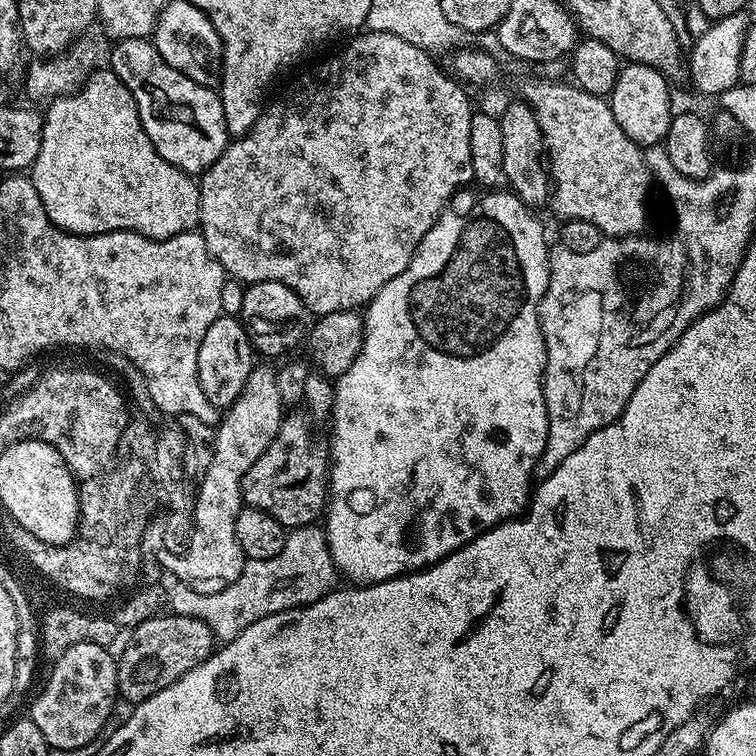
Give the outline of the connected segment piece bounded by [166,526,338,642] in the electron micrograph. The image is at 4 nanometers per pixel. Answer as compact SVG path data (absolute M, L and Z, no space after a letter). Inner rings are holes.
M309 526L307 528L293 528L284 537L282 554L278 554L269 560L248 560L245 563L242 574L233 584L226 586L217 592L196 592L189 584L184 584L175 578L169 579L166 584L166 604L175 615L193 616L206 626L210 626L213 637L217 641L227 642L238 638L254 622L266 618L270 614L289 612L292 608L302 608L305 604L312 604L315 600L321 600L329 592L337 587L338 573L336 564L330 554L328 534L323 527Z

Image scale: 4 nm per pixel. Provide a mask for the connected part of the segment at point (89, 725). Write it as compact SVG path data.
M79 642L62 654L60 660L51 665L52 673L40 692L40 697L32 704L30 719L42 730L49 749L61 748L62 750L74 750L75 748L87 748L93 742L92 739L104 728L108 715L112 712L112 703L117 703L116 690L116 665L117 661L107 647L96 645L94 642Z

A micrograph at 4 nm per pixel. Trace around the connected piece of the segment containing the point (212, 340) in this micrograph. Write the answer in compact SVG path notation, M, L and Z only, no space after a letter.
M223 314L217 317L217 320L216 317L209 319L203 329L204 337L197 348L195 345L194 358L198 362L198 382L202 386L202 394L206 394L206 398L216 409L227 410L240 397L250 378L254 367L254 345L237 317Z

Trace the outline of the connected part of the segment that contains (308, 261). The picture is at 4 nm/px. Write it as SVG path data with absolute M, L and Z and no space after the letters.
M364 30L353 35L348 42L337 56L322 61L320 68L312 68L305 76L298 77L285 96L278 97L273 104L271 101L260 113L258 122L254 122L251 130L244 136L235 137L198 180L198 228L210 254L224 267L225 273L245 286L258 282L282 282L290 286L290 290L294 290L294 294L302 298L309 313L317 317L360 310L368 305L376 297L378 290L386 286L386 282L398 278L398 274L402 274L402 270L410 266L412 255L416 253L422 238L426 238L426 234L436 225L436 219L449 207L453 197L467 185L464 183L472 180L470 122L474 107L472 108L467 94L463 92L465 89L447 71L444 73L432 61L435 59L429 53L406 42L406 38L398 38L398 34Z

